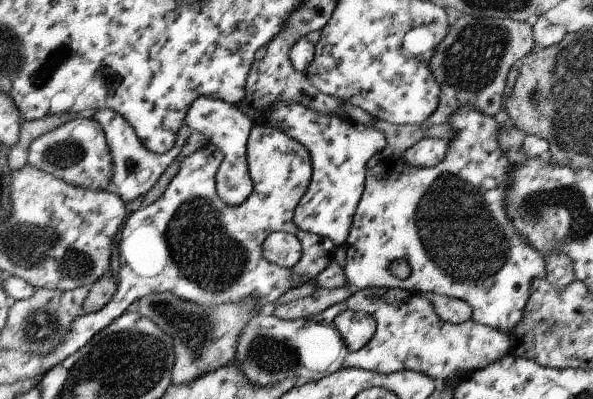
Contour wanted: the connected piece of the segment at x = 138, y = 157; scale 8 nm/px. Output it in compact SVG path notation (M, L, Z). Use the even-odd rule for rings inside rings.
M101 109L99 112L91 114L91 118L99 121L104 127L105 138L108 139L108 145L112 149L112 159L116 165L116 173L113 176L111 190L121 197L125 204L135 201L141 195L147 194L151 187L159 181L159 177L165 173L165 169L175 161L179 155L177 147L183 147L187 137L191 135L191 129L186 124L178 131L176 145L169 149L168 153L153 153L147 146L141 142L136 130L133 129L128 119L123 114L116 113L113 109Z

